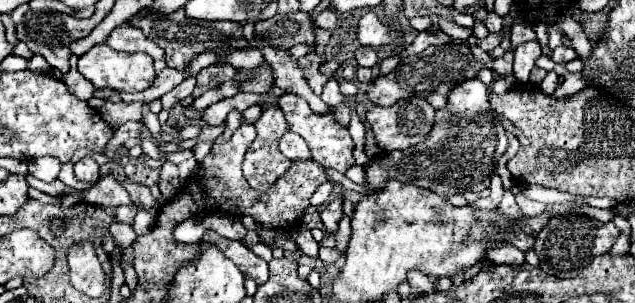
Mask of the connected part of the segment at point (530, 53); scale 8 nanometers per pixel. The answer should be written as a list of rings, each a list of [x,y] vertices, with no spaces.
[[[526,42],[514,50],[514,76],[520,84],[528,82],[528,76],[534,68],[534,62],[540,58],[540,44]]]

